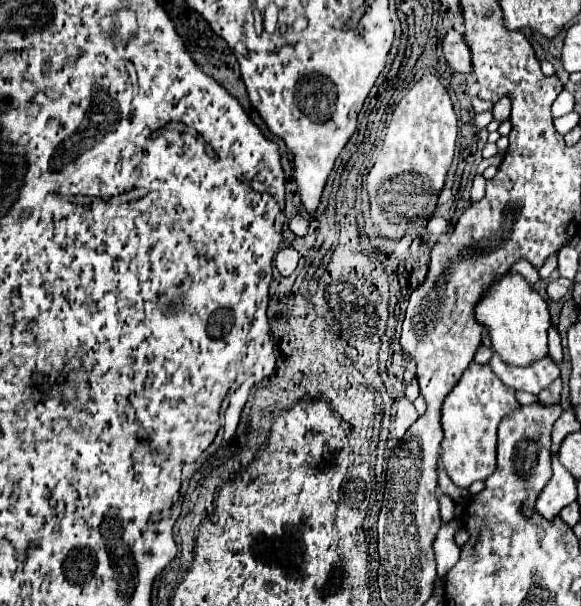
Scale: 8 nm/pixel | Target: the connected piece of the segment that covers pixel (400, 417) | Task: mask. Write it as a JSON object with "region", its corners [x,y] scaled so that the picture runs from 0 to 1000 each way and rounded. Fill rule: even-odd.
{"region":[[[701,653],[687,657],[683,683],[680,683],[680,716],[683,716],[683,723],[690,723],[718,690],[721,690],[721,683],[718,683],[711,663]]]}

